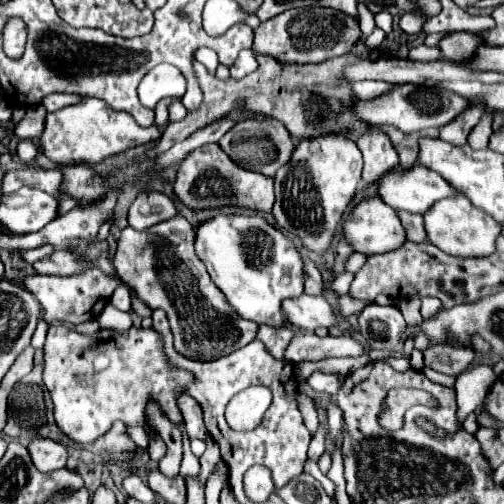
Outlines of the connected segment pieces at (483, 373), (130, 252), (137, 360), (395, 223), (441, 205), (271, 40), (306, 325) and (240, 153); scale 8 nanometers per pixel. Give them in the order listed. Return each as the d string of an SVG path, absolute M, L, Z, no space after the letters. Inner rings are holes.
M481 364L473 366L471 370L457 376L455 392L457 392L457 406L459 406L459 422L465 420L467 414L475 412L477 402L483 402L487 396L487 390L491 388L497 374L493 372L493 366Z
M183 218L163 220L145 232L127 226L119 236L113 264L125 284L129 284L139 300L151 310L165 310L169 316L175 348L193 360L213 360L241 346L247 346L255 334L257 324L237 316L225 294L213 284L205 264L195 254L195 228Z
M51 324L45 342L45 372L43 382L49 388L51 400L55 404L55 420L63 434L67 434L77 444L93 444L101 438L115 422L123 422L127 426L147 426L147 402L157 400L161 412L175 424L183 424L183 414L177 406L177 398L185 392L185 388L193 382L193 374L177 368L169 362L163 352L161 334L153 328L137 328L131 326L125 332L117 330L99 330L93 336L79 334L77 330L65 324Z
M367 196L353 212L351 216L347 216L347 220L343 222L343 230L347 240L355 246L355 250L371 256L371 254L383 254L383 252L391 252L393 248L401 248L401 244L407 242L407 232L401 224L401 218L397 216L397 210L387 206L381 198L371 198Z
M455 196L455 198L445 198L439 200L425 216L425 228L427 228L427 238L431 244L437 244L439 250L451 254L451 256L461 256L461 258L481 258L489 256L495 252L495 240L501 236L501 224L495 222L487 212L481 208L475 208L469 198L465 196Z
M293 8L275 16L273 20L263 22L255 30L253 50L257 54L269 54L281 64L307 64L307 62L325 62L329 58L347 54L359 42L361 30L359 22L343 12L335 12L331 8ZM339 26L339 40L337 40Z
M303 294L299 298L285 300L283 314L287 316L289 324L293 324L295 328L303 328L303 330L311 330L311 332L319 326L325 326L327 330L337 326L335 306L331 302L327 302L327 298L323 298L323 296Z
M265 118L265 122L255 122L255 126L251 126L249 122L239 122L235 124L221 140L219 146L231 156L233 162L237 162L243 168L249 168L253 172L261 172L265 176L275 176L277 168L281 168L283 164L289 162L289 156L293 154L293 140L291 134L287 132L287 128L271 118Z

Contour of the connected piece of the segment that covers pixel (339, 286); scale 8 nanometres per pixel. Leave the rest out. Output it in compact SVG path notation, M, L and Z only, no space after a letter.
M343 272L343 274L337 274L335 280L333 280L329 286L333 288L333 292L337 292L337 294L345 294L345 292L349 292L349 286L351 286L353 278L355 278L355 274L351 274L351 272Z

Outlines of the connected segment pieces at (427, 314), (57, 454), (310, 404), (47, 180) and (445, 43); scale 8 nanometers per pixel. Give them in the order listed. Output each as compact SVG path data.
M421 298L421 314L423 318L431 318L433 314L437 314L441 310L441 300L437 298Z
M49 438L33 440L29 444L29 454L33 458L33 464L41 472L53 472L53 470L65 468L65 464L67 464L67 448Z
M297 390L296 392L296 399L299 410L303 416L304 423L310 431L311 435L314 435L319 425L315 403L300 390Z
M15 170L15 172L7 172L5 180L3 180L3 190L11 192L13 190L13 178L21 180L23 186L31 186L31 188L39 188L55 198L63 198L63 172L61 170L39 170L39 172L31 172L31 170Z
M447 32L445 40L441 40L439 50L441 58L447 62L459 62L465 64L465 60L473 60L477 48L481 48L481 40L477 40L477 34L471 32Z

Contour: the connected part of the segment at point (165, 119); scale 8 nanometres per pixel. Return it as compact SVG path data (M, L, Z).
M161 100L161 102L157 104L157 108L155 108L155 126L159 126L159 128L163 128L163 126L169 124L169 116L167 116L167 106L169 106L169 102L171 102L171 100Z

